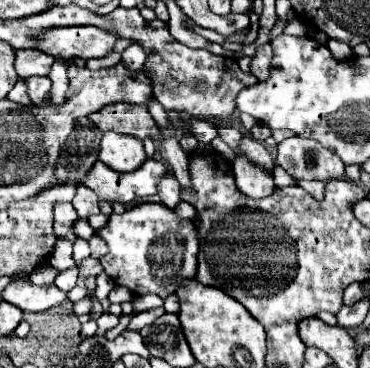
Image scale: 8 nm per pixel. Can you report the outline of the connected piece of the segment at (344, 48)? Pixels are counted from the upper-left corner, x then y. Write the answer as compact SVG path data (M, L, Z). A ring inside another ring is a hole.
M330 39L330 41L328 41L328 49L332 51L334 59L338 59L338 61L344 61L344 59L352 57L352 49L350 49L350 45L344 43L344 41L334 41L334 39Z

